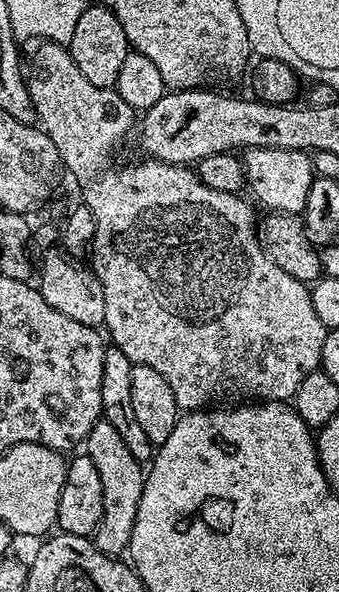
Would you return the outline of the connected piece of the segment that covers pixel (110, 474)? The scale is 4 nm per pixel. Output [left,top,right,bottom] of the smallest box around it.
[84,417,146,556]

